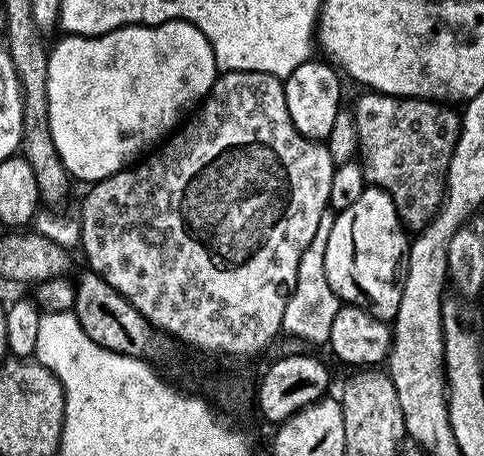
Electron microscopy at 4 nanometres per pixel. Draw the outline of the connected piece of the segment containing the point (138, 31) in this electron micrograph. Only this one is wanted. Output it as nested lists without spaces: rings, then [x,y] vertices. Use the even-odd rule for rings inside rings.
[[[184,20],[153,25],[131,24],[100,36],[67,34],[62,38],[64,40],[53,44],[47,58],[49,130],[53,130],[53,146],[57,146],[61,162],[76,181],[104,180],[122,168],[134,165],[183,123],[217,79],[213,50],[205,34]]]

